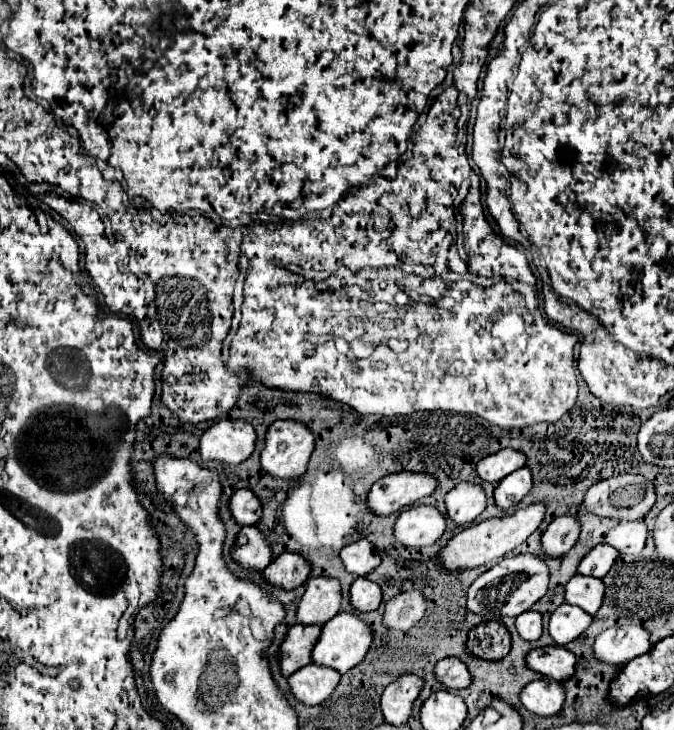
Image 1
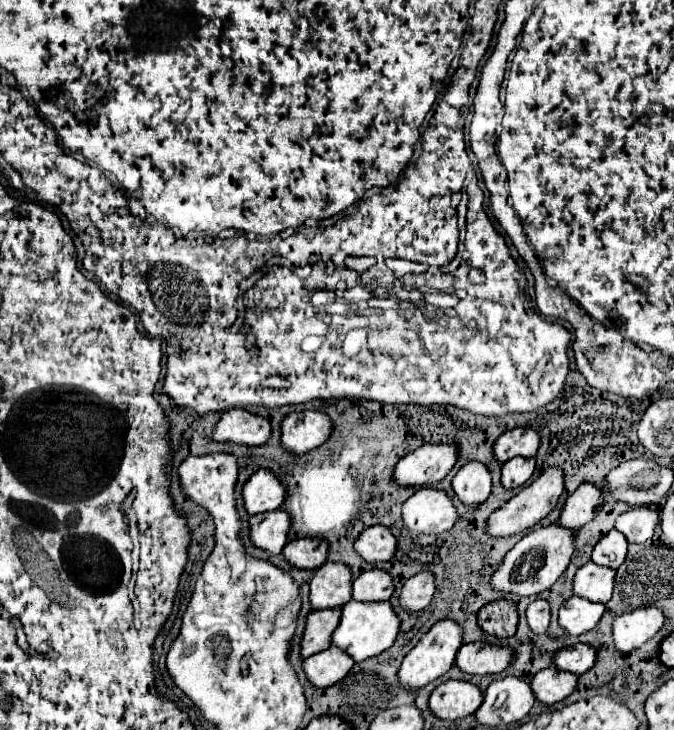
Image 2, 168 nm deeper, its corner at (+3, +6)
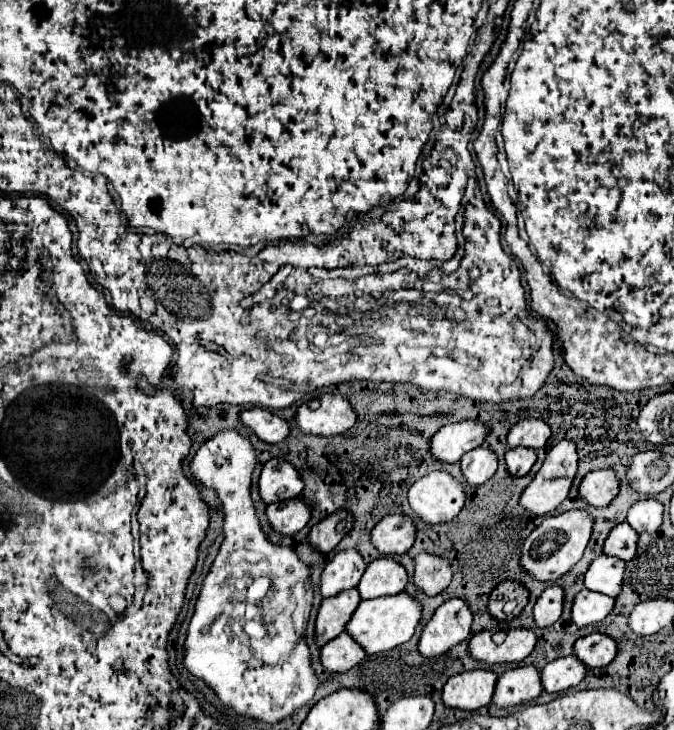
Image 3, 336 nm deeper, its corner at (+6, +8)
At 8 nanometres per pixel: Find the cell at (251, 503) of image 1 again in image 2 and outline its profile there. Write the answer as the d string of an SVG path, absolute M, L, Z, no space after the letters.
M256 471L242 487L244 509L248 515L274 511L284 501L284 485L270 471Z

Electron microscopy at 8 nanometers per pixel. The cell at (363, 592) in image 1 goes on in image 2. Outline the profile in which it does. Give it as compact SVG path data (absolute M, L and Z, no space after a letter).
M382 569L364 571L358 579L354 579L354 599L362 603L388 601L392 591L394 591L392 577Z

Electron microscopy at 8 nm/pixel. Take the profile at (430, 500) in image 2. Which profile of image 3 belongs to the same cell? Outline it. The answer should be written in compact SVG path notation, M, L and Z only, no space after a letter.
M433 471L411 485L409 505L425 523L447 523L463 509L465 491L449 473Z

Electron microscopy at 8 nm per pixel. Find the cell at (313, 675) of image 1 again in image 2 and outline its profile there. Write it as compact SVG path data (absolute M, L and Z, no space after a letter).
M328 647L326 651L320 651L302 661L304 675L316 689L326 689L338 683L340 679L346 677L352 665L354 661L348 659L348 655L338 647Z

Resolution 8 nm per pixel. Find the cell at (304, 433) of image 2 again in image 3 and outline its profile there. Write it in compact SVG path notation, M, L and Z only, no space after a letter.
M325 393L319 409L311 409L303 403L297 411L297 425L311 435L339 435L349 431L355 421L357 411L341 393Z

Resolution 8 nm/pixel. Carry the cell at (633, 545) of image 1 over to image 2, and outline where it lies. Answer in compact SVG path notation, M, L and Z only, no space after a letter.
M646 507L630 509L616 519L616 529L626 535L630 543L644 543L654 535L658 515Z

